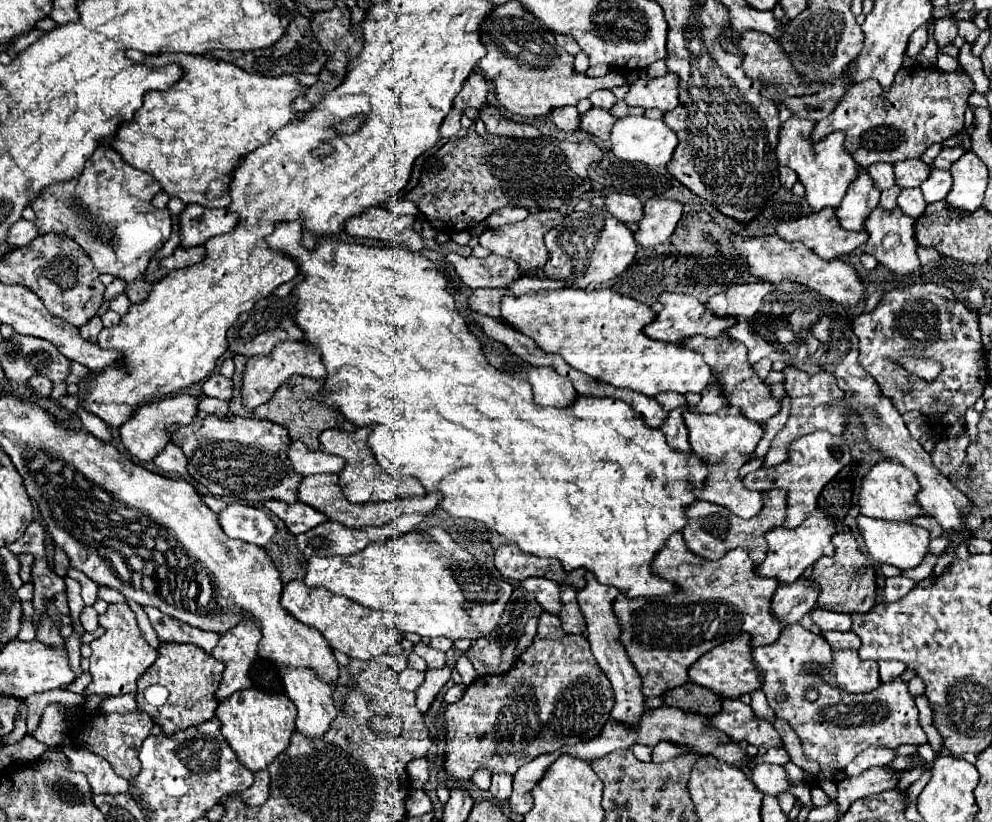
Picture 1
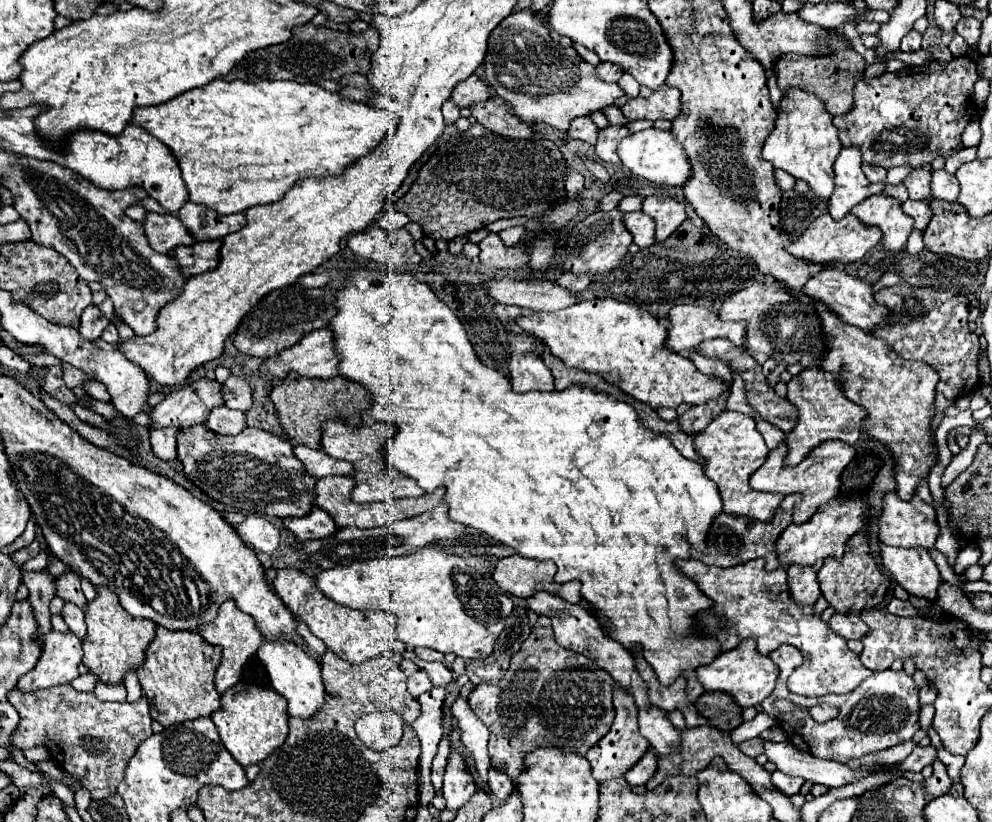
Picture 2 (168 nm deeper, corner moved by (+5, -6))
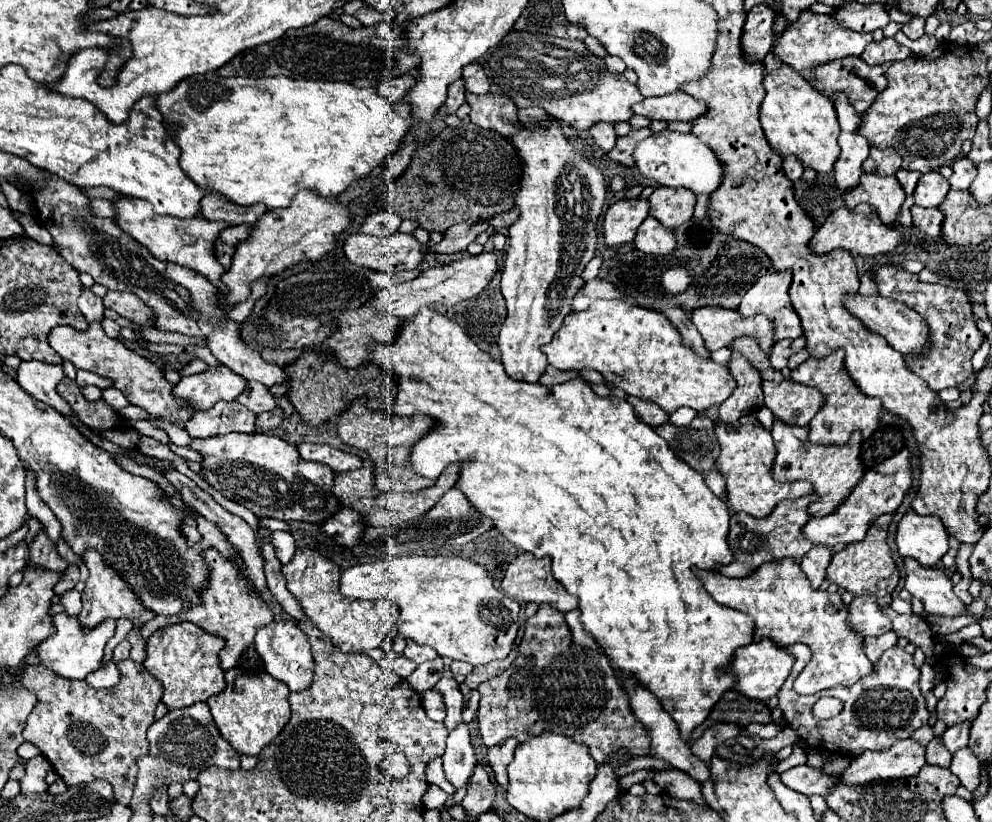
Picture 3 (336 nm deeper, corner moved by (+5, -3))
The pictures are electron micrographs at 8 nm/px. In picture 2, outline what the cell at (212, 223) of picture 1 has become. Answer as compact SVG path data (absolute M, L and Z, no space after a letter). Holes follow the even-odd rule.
M186 202L178 210L176 218L186 226L186 230L192 234L192 238L196 242L220 240L226 234L238 232L246 224L244 214L220 216L212 208L206 208L202 204L194 204L194 202Z

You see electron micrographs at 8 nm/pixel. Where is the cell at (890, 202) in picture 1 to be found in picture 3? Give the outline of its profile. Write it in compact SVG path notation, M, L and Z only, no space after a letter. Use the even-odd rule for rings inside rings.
M900 169L900 171L896 173L896 177L898 177L902 189L906 191L906 195L912 195L912 193L914 193L914 187L916 187L916 183L918 183L918 179L922 177L922 173L908 171L908 169Z

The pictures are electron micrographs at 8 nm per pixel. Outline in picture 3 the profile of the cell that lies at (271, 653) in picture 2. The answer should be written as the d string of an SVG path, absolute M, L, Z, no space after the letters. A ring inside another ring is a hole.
M280 619L280 621L272 621L264 627L260 627L254 637L254 645L264 661L266 671L274 679L284 681L290 687L290 691L302 691L302 689L310 687L312 673L314 673L314 659L310 653L308 637L302 633L302 629L298 629L298 625L294 621Z

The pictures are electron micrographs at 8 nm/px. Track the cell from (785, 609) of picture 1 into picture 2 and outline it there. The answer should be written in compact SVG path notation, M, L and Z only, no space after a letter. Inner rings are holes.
M788 566L788 592L800 606L812 606L822 596L812 566Z

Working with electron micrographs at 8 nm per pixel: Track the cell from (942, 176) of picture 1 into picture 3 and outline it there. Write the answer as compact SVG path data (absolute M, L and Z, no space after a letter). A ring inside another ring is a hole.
M966 157L956 159L952 163L952 169L954 169L954 173L948 179L952 189L968 189L968 185L972 185L972 181L976 179L976 165L972 161L968 161Z

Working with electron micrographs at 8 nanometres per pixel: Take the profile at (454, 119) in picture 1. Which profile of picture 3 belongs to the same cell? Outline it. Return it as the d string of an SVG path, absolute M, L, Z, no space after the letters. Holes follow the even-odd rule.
M456 81L448 87L448 99L446 99L446 109L448 113L456 113L456 109L464 103L464 81Z

